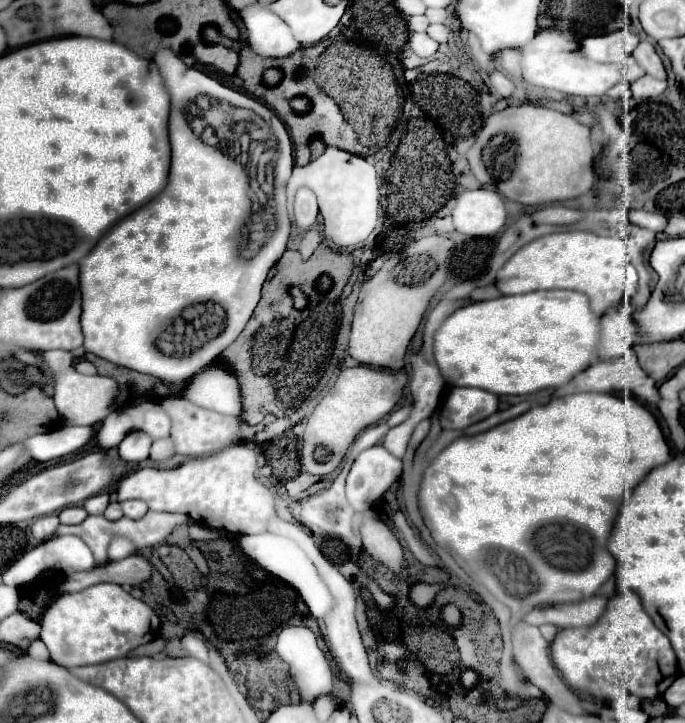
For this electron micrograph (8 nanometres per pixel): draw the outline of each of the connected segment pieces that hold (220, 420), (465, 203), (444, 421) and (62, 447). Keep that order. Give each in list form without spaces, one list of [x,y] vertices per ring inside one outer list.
[[[167,398],[165,404],[173,404],[173,426],[171,426],[171,440],[175,444],[177,454],[185,456],[207,456],[213,452],[223,450],[225,446],[231,446],[239,442],[239,418],[235,416],[223,416],[213,410],[199,408],[191,404],[185,398]]]
[[[463,190],[453,208],[455,230],[467,236],[495,236],[507,222],[505,200],[493,190]]]
[[[451,388],[441,406],[441,426],[447,430],[467,428],[497,412],[497,396],[479,388]]]
[[[67,426],[63,430],[37,434],[25,440],[25,448],[37,462],[59,460],[85,446],[93,436],[95,432],[89,432],[89,426]]]

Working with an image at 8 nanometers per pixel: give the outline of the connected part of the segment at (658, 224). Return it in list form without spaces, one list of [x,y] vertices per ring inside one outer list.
[[[631,210],[629,218],[635,224],[639,224],[643,228],[649,228],[653,232],[661,232],[665,228],[665,222],[667,222],[667,218],[661,212],[645,212],[645,210]]]

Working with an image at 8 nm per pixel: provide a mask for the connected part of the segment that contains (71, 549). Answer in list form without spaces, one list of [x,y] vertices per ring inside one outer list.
[[[57,536],[21,556],[3,574],[3,582],[9,586],[23,586],[33,582],[43,570],[93,570],[95,566],[95,558],[81,538]]]

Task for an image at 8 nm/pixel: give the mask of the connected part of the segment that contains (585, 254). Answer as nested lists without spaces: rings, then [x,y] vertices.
[[[557,232],[531,240],[519,248],[497,272],[501,294],[525,294],[535,290],[565,288],[583,292],[591,300],[591,312],[603,316],[609,308],[627,300],[637,290],[637,270],[631,264],[621,238],[597,236],[593,232]]]

